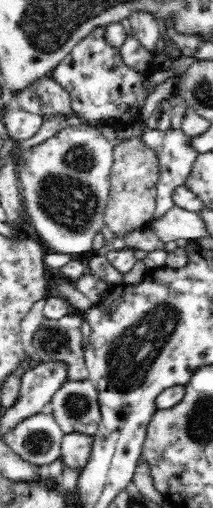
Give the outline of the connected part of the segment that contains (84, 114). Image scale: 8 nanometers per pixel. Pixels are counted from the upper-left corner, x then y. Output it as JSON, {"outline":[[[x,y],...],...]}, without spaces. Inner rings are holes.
{"outline":[[[92,27],[68,55],[54,67],[50,75],[56,84],[70,96],[70,105],[80,124],[84,126],[108,126],[114,131],[139,121],[140,111],[152,91],[146,89],[146,77],[159,66],[149,67],[144,72],[128,67],[121,56],[120,48],[114,47],[105,38],[105,27]]]}

